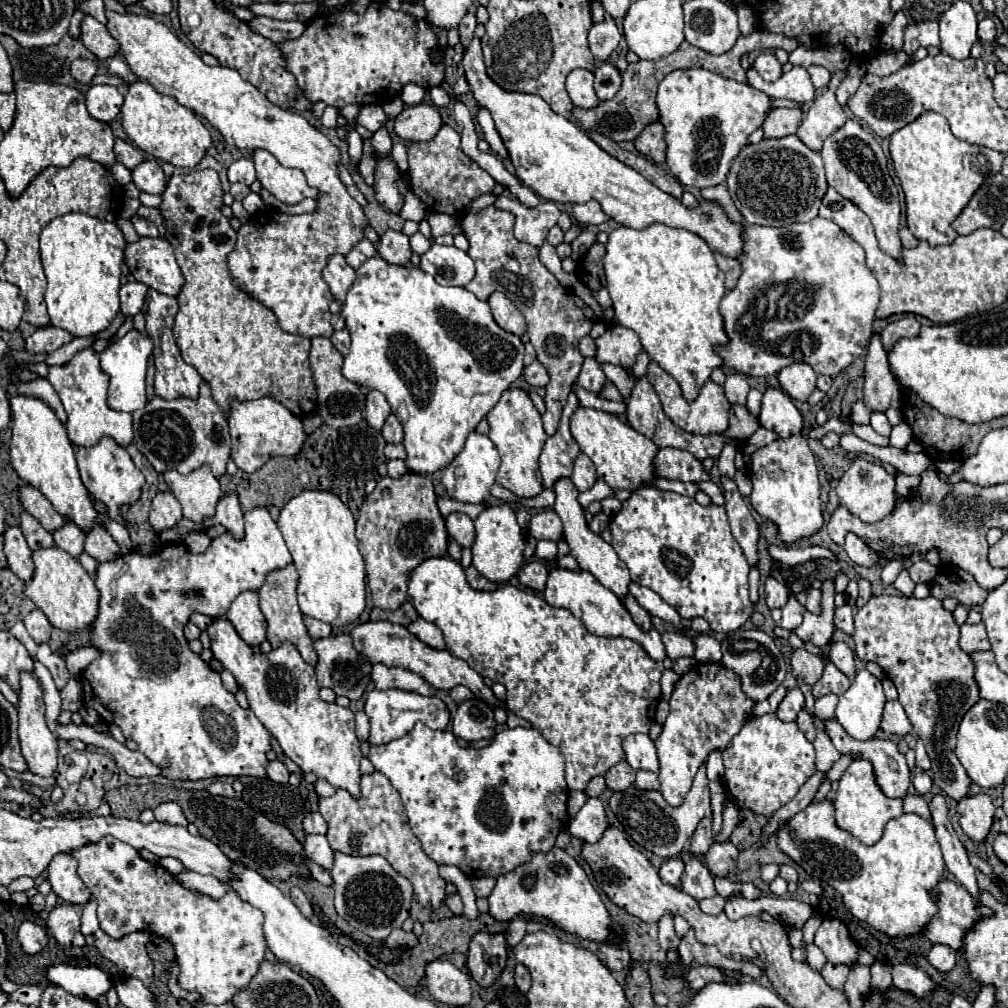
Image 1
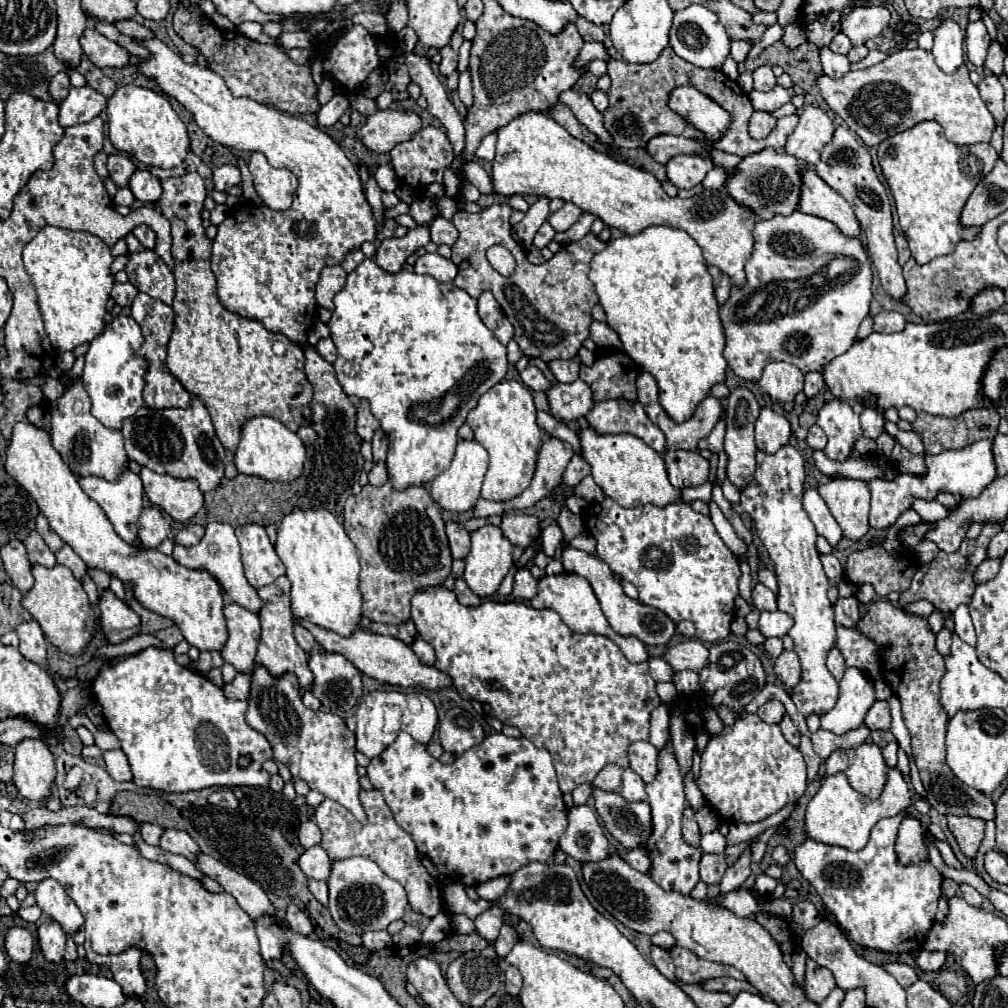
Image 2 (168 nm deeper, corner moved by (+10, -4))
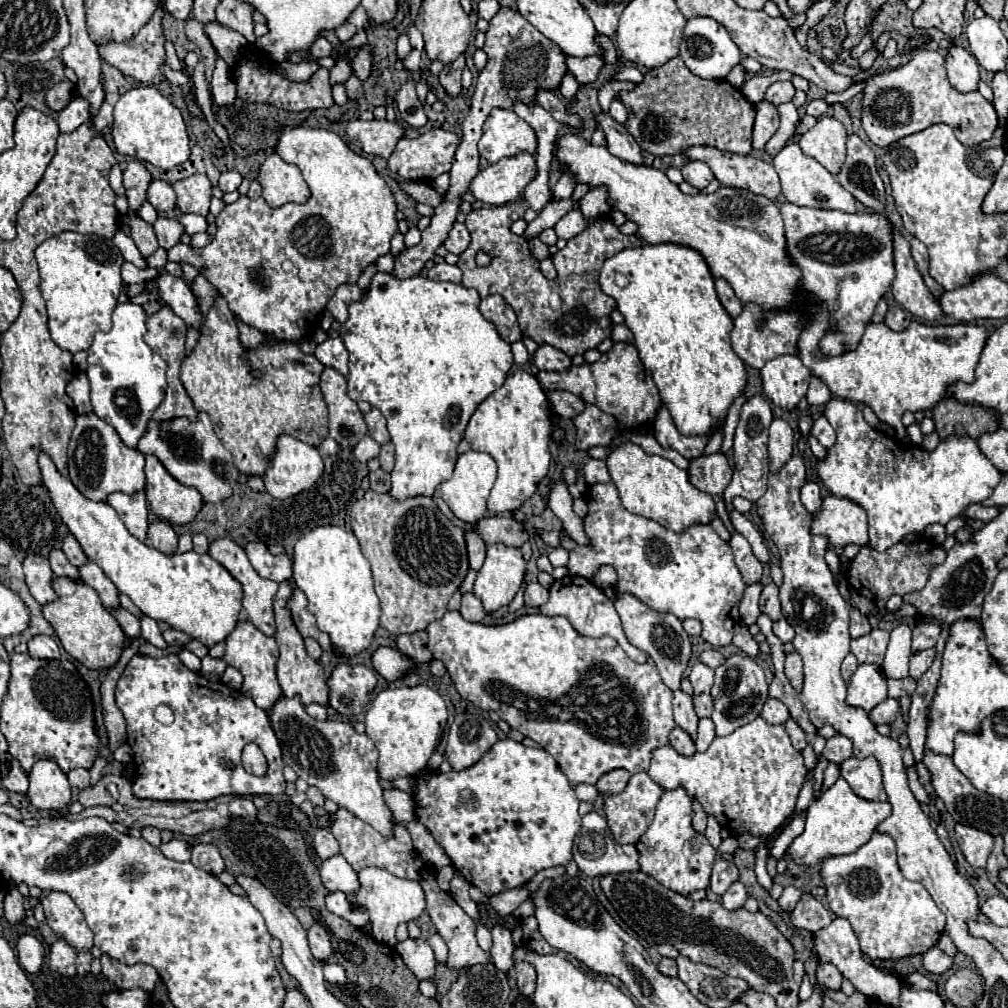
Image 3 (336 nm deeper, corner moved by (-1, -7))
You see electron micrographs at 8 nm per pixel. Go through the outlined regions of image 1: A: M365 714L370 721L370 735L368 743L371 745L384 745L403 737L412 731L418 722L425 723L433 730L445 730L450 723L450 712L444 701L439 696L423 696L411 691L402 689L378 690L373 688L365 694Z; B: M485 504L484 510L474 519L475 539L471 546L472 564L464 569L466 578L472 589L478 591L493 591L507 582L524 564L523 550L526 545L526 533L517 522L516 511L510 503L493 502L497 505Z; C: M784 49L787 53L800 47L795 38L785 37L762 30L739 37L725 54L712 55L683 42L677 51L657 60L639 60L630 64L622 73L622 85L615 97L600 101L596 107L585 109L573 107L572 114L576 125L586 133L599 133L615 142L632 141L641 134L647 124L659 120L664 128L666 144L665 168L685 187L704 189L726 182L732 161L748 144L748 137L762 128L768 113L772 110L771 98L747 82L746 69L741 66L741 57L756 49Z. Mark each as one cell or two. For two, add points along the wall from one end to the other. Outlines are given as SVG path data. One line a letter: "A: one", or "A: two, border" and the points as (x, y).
A: one
B: two, border (471, 564), (481, 574), (500, 584)
C: two, border (748, 82), (737, 81), (703, 66), (676, 68), (657, 85), (654, 100), (659, 119)

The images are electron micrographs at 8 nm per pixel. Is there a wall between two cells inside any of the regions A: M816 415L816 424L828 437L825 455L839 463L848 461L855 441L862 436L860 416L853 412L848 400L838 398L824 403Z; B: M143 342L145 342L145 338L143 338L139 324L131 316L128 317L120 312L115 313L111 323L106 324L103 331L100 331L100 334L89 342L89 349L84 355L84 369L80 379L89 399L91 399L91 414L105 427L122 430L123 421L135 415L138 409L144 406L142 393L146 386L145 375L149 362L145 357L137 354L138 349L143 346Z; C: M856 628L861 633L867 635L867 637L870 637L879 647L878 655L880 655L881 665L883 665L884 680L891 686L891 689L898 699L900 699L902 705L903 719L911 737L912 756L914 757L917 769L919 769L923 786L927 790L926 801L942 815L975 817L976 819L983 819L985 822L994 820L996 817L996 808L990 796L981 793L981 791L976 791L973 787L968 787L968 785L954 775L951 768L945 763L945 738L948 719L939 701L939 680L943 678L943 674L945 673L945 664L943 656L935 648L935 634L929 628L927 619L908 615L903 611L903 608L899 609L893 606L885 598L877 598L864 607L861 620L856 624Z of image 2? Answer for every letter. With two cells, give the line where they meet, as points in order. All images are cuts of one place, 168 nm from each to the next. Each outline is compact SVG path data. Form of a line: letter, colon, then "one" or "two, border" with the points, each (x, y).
A: one
B: one
C: one

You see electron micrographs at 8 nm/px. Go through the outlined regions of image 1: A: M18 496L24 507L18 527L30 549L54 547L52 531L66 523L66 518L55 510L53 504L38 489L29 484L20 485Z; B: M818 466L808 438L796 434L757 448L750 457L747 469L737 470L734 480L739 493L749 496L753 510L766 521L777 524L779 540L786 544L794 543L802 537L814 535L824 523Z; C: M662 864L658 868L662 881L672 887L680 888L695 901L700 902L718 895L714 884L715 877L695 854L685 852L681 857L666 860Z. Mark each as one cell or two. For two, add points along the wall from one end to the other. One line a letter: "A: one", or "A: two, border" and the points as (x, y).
A: two, border (24, 511), (26, 510), (51, 532)
B: two, border (747, 469), (747, 476), (751, 482), (749, 496)
C: two, border (681, 857), (684, 863), (684, 871), (681, 876), (680, 888)

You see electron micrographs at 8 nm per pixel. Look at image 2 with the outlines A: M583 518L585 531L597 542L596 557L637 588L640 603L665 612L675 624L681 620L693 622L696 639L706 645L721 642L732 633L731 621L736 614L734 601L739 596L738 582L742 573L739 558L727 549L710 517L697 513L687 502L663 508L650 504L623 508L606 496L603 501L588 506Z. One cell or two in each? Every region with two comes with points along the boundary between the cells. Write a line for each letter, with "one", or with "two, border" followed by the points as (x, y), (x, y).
A: one

